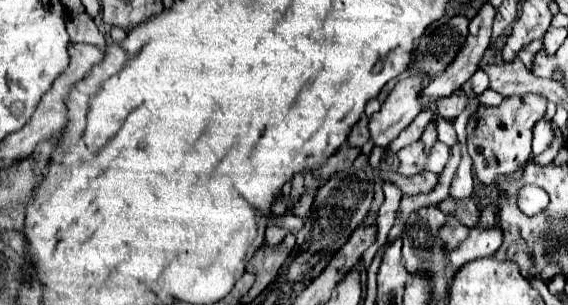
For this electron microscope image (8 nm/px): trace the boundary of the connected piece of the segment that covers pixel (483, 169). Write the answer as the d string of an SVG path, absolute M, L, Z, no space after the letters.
M512 95L500 107L480 107L468 121L468 153L480 185L490 187L498 177L512 175L532 155L532 127L544 117L548 101L540 95Z

